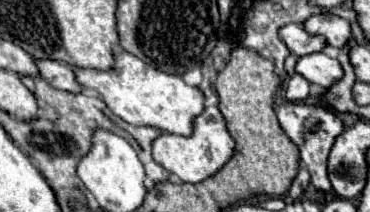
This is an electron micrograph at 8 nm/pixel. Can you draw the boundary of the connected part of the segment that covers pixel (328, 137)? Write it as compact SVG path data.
M286 102L282 106L278 106L276 110L280 126L284 128L284 132L288 134L288 138L298 146L300 154L302 154L302 166L310 172L312 184L318 190L330 190L330 180L328 180L328 170L326 170L326 162L328 162L328 154L330 148L334 146L336 136L340 136L344 132L344 124L342 120L330 112L328 108L322 106L310 106L304 102Z

